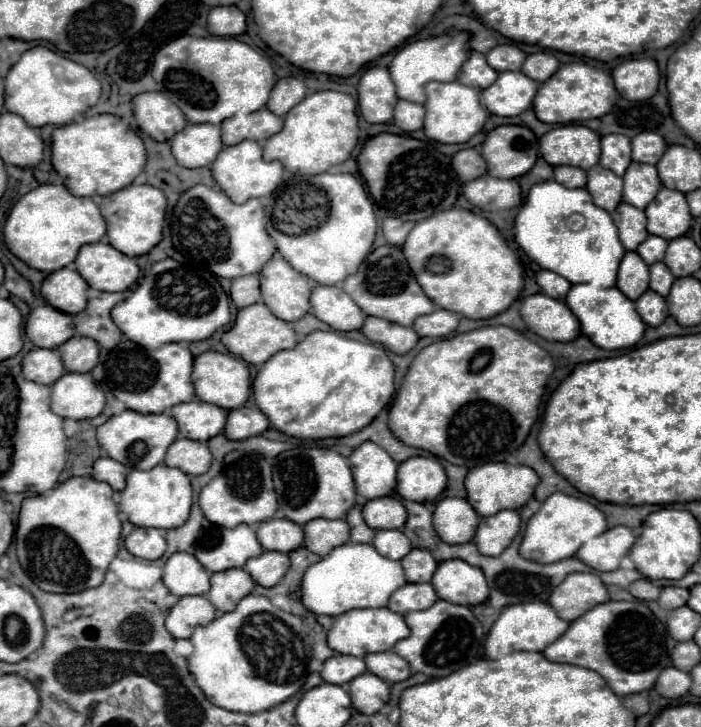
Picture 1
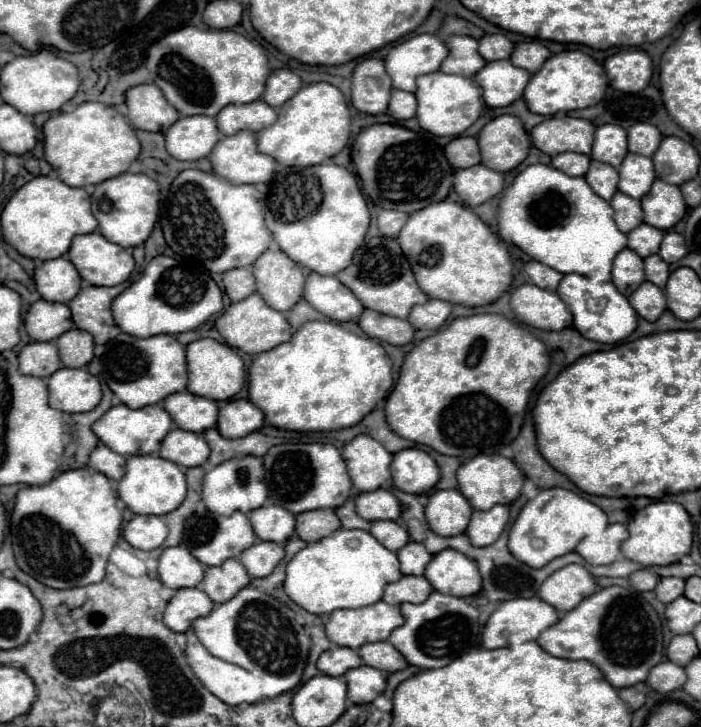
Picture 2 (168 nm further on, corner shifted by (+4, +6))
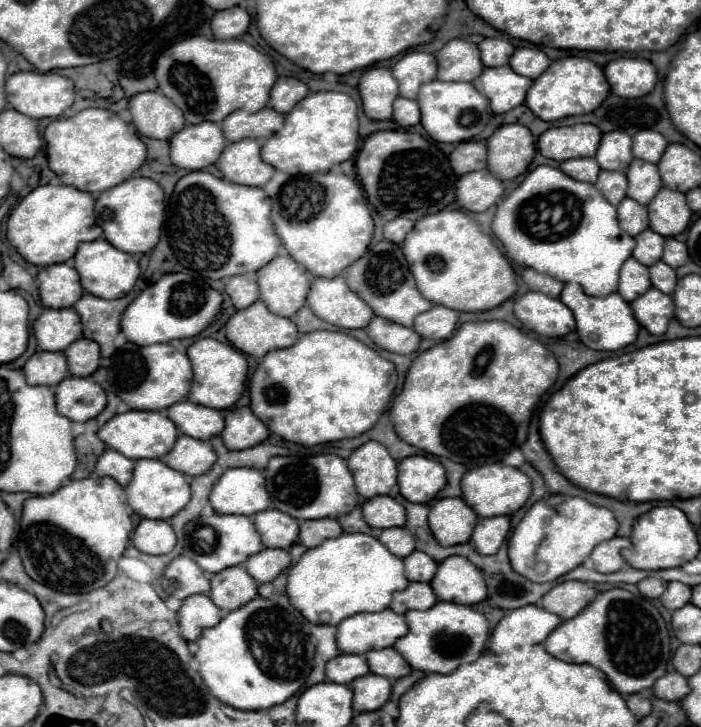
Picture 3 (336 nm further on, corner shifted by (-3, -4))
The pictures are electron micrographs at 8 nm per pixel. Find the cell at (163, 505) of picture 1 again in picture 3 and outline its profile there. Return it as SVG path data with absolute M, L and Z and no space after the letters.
M138 459L134 467L132 483L128 483L126 487L126 497L132 511L138 513L140 517L170 519L190 501L190 483L184 473L168 467L160 459Z

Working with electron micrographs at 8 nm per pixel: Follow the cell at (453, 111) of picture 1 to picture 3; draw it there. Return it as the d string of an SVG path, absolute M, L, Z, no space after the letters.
M428 81L420 87L418 105L422 113L422 125L426 133L440 143L460 143L474 139L488 123L488 99L480 95L472 83L446 83L446 81Z

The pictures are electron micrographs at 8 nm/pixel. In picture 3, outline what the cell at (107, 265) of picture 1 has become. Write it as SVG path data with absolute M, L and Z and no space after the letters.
M104 237L90 241L90 243L80 243L78 251L74 255L74 269L80 275L80 283L86 293L102 297L102 299L120 299L124 297L136 283L140 275L140 267L136 259L116 247L112 247Z

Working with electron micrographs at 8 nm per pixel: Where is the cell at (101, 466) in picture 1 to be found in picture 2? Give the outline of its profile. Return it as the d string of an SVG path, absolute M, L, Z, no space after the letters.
M97 445L89 457L89 467L107 475L109 479L119 481L125 475L125 457L119 453L113 453L105 445Z

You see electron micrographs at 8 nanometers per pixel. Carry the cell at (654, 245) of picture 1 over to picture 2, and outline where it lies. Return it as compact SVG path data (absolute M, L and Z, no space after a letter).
M641 223L637 229L629 231L627 233L627 247L633 249L639 257L649 257L649 255L655 255L659 253L659 245L663 241L663 231L661 229L653 229L651 225L645 225Z

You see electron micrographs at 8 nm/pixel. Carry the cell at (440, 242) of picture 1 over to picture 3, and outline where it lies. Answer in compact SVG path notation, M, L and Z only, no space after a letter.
M444 209L438 211L436 215L426 215L424 219L418 219L414 229L408 233L408 239L404 239L402 251L404 257L408 259L408 265L412 267L416 287L420 287L420 293L436 305L444 305L456 311L486 311L502 305L506 299L510 299L516 293L516 277L510 261L496 247L492 237L486 235L480 229L480 225L464 211Z

